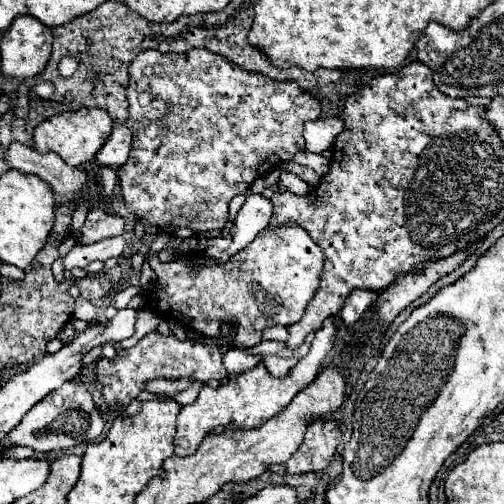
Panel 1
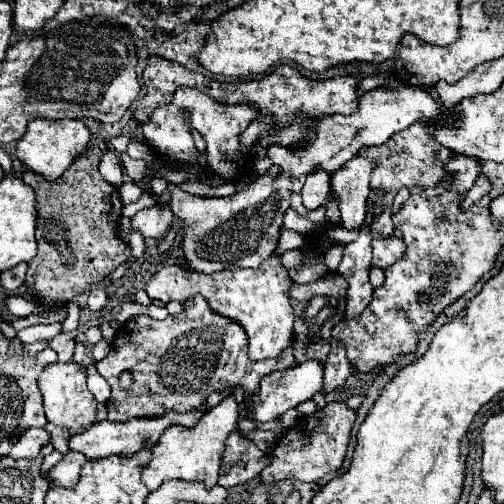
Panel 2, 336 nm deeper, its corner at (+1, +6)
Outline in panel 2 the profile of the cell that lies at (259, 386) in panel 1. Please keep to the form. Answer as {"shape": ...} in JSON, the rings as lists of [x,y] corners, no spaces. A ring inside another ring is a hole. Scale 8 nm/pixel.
{"shape":[[[232,396],[222,400],[218,406],[210,408],[202,420],[194,428],[170,426],[160,436],[158,446],[152,450],[150,462],[142,470],[142,482],[154,492],[166,480],[188,480],[188,482],[204,482],[206,488],[216,486],[218,470],[222,464],[222,450],[228,434],[238,430],[238,404]]]}

